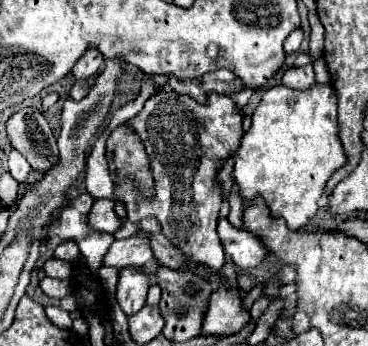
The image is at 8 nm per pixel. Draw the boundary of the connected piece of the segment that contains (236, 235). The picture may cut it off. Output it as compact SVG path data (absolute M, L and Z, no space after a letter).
M226 218L218 220L218 236L226 254L234 260L238 268L256 268L270 254L270 250L260 242L260 238L256 238L252 232L236 230Z

